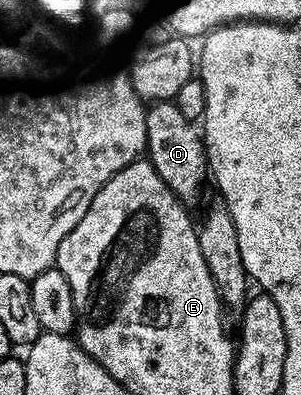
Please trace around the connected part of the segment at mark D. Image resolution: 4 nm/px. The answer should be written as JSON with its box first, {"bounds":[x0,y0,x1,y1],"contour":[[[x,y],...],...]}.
{"bounds":[146,101,209,203],"contour":[[[158,101],[147,109],[146,156],[151,165],[161,175],[161,179],[179,196],[180,201],[192,203],[203,193],[203,184],[209,181],[207,146],[196,122],[181,115],[175,101]]]}

